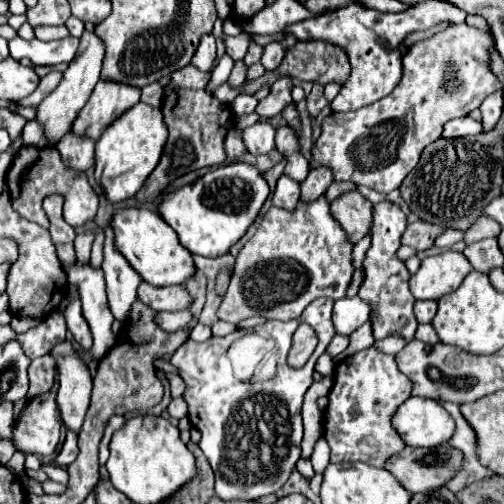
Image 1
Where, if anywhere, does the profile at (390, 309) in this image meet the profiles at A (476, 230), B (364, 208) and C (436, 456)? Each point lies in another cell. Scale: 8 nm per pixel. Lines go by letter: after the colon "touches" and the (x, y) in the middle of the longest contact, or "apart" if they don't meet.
A: apart
B: touches (371, 219)
C: apart

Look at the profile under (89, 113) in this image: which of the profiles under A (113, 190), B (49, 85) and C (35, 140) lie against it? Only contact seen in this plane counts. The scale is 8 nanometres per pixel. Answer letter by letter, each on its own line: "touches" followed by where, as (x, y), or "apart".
A: touches (115, 119)
B: apart
C: apart

